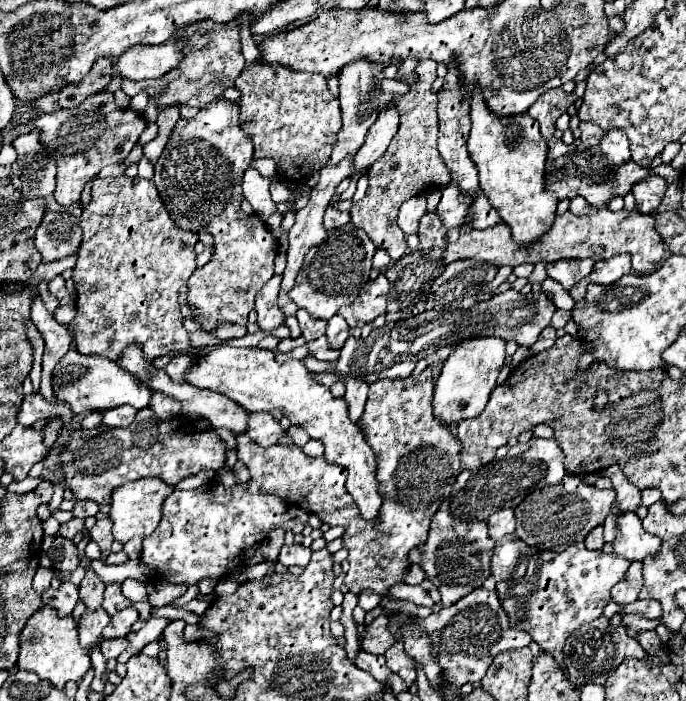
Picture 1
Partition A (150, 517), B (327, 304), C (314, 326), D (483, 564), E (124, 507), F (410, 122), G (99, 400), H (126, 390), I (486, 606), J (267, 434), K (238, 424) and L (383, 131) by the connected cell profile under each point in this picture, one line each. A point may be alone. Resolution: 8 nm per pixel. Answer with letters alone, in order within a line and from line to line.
A E
B
C
D
F
G H
I
J
K
L

